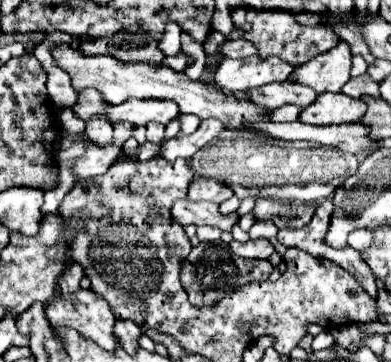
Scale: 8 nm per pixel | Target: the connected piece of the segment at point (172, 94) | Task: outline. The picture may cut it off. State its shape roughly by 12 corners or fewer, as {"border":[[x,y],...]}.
{"border":[[52,50],[76,92],[158,98],[234,130],[268,108],[158,64]]}

